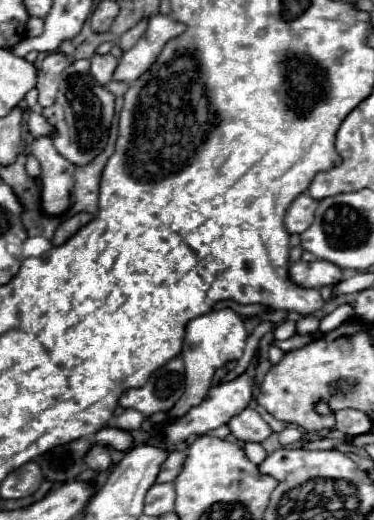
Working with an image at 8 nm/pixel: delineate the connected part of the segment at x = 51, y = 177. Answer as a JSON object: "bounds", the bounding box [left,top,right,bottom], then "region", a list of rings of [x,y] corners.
{"bounds":[30,138,74,216],"region":[[[36,138],[30,146],[32,154],[42,166],[42,208],[50,216],[60,216],[70,206],[70,192],[74,186],[74,164],[58,156],[50,138]]]}

